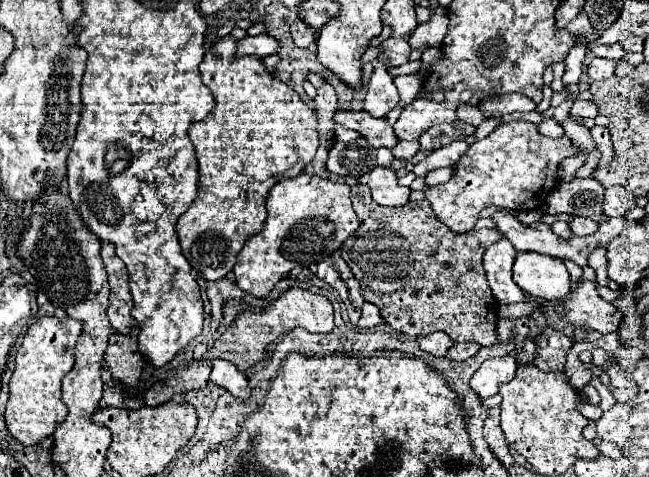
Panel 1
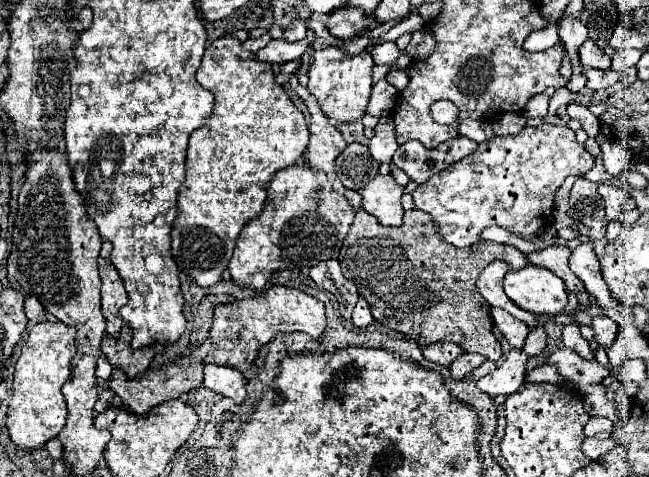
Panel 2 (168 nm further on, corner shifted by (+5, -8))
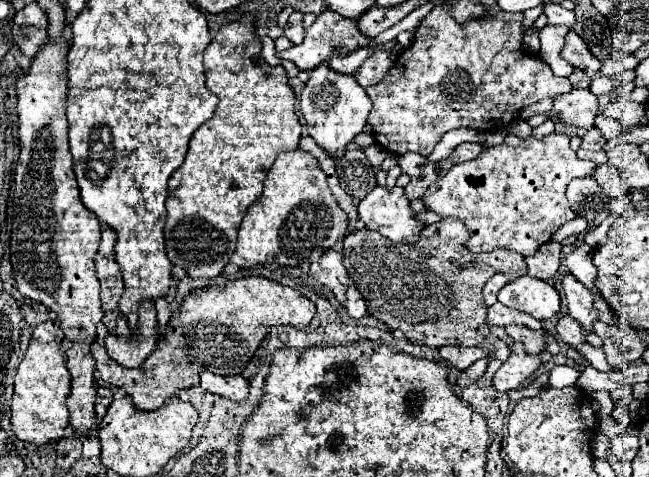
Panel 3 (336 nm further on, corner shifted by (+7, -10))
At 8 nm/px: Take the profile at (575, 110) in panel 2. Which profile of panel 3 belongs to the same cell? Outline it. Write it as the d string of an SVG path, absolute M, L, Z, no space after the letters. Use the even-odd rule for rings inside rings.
M594 126L592 130L588 130L586 132L586 136L584 136L584 148L592 148L592 150L598 150L598 148L602 148L602 144L604 144L606 140L604 140L604 136L600 134L600 130Z

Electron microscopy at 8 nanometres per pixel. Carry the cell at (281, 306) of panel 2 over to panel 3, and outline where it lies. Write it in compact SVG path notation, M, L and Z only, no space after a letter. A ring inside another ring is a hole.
M264 276L238 278L238 280L232 280L232 282L226 282L224 286L204 288L198 294L190 294L188 298L184 298L184 302L180 306L180 314L174 314L170 318L166 332L160 336L154 352L144 360L144 364L140 368L116 366L116 362L110 356L108 356L108 360L104 360L106 350L104 350L104 346L100 346L96 342L92 344L92 356L96 358L96 368L98 368L100 376L104 378L104 372L108 372L108 376L112 376L112 386L124 388L132 398L132 402L136 404L136 408L148 412L148 410L156 410L166 400L174 398L176 388L188 388L192 384L198 384L198 376L196 376L198 372L192 370L192 364L198 364L206 370L212 370L214 374L236 376L244 370L244 364L250 362L250 358L256 352L256 346L270 332L272 326L288 326L290 324L294 328L304 330L304 328L308 328L308 324L314 316L316 316L314 302L310 302L300 292L296 292L288 286L282 286L278 282L272 282Z

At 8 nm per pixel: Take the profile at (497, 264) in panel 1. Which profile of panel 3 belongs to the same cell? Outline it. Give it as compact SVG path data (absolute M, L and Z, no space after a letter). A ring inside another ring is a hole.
M494 274L494 276L484 284L482 296L484 296L486 306L492 306L492 304L496 302L496 294L498 294L498 290L500 290L506 282L508 282L508 276L504 276L504 274Z

